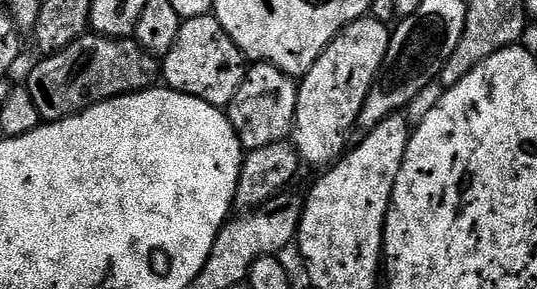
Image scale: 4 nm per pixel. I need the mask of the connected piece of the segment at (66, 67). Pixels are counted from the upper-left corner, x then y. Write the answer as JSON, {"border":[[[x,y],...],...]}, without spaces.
{"border":[[[86,33],[74,41],[70,47],[50,54],[29,75],[27,86],[35,109],[39,109],[42,120],[66,119],[68,115],[77,115],[86,111],[104,99],[113,99],[117,95],[132,95],[135,91],[144,91],[156,84],[159,79],[159,63],[154,56],[145,51],[132,38],[107,39],[104,35]]]}

